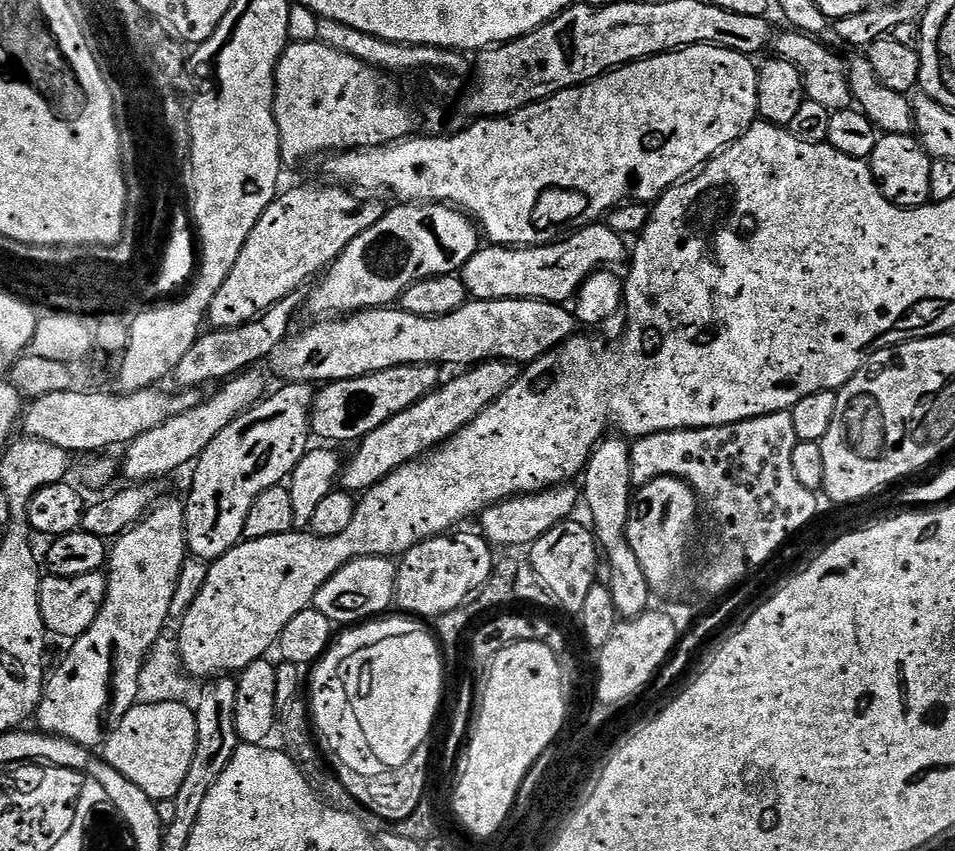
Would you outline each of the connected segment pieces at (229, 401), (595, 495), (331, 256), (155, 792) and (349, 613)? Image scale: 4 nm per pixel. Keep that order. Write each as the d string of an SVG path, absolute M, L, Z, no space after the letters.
M245 370L232 376L217 387L221 388L209 400L208 397L201 399L198 406L170 418L170 422L142 434L127 445L125 452L128 453L124 456L124 464L122 460L122 476L128 479L126 481L156 482L152 480L168 476L179 468L187 469L199 458L202 450L206 450L206 446L210 446L210 442L214 442L214 438L218 438L226 426L230 426L230 422L237 420L244 412L249 412L264 399L264 380L254 371L256 370Z
M622 436L607 437L597 445L595 451L592 452L591 458L582 473L582 481L584 480L584 492L582 488L582 502L586 504L586 508L590 514L590 524L593 529L593 536L596 538L597 545L602 549L603 555L606 554L608 566L610 568L610 576L606 579L606 585L611 592L613 604L617 613L624 618L640 616L641 613L649 609L650 596L652 589L646 582L645 572L642 570L641 563L634 555L634 550L630 549L628 542L628 520L629 510L631 508L631 497L634 490L632 483L632 454L629 441Z
M344 186L332 187L336 188L292 188L277 195L262 218L258 218L254 230L250 230L250 238L246 238L246 246L242 246L242 254L238 254L234 270L226 274L226 282L222 282L222 288L210 302L206 320L213 329L236 328L250 323L291 292L301 291L311 276L319 277L344 253L346 246L358 238L358 234L370 230L370 226L377 224L384 216L386 204L375 200L372 197L375 195L357 194Z
M178 701L158 705L135 704L119 717L120 725L109 731L102 745L102 759L118 774L130 778L153 802L175 800L190 766L196 749L196 714Z
M364 556L360 560L352 560L342 570L338 570L326 583L320 587L314 601L314 607L336 626L356 626L361 622L371 621L379 617L394 604L396 594L397 565L391 559L382 556Z

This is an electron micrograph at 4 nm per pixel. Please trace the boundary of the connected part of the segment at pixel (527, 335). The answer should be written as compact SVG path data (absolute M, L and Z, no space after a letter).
M469 299L468 303L462 305L458 310L454 310L445 316L415 316L409 312L405 312L396 306L386 308L367 308L364 312L353 312L343 318L328 318L323 322L316 322L313 328L308 328L305 332L300 332L297 336L294 334L285 338L270 353L270 361L272 360L272 372L276 376L281 376L281 381L291 382L294 384L312 384L319 382L331 382L333 380L353 380L356 376L365 376L371 372L378 370L390 370L394 366L402 366L403 364L435 364L437 366L445 366L444 364L464 364L460 366L475 366L491 361L493 358L499 358L505 362L515 362L520 366L527 366L532 361L538 359L539 356L548 356L553 350L560 347L565 340L569 339L577 331L578 321L571 311L567 312L564 304L551 304L545 300L477 300Z

